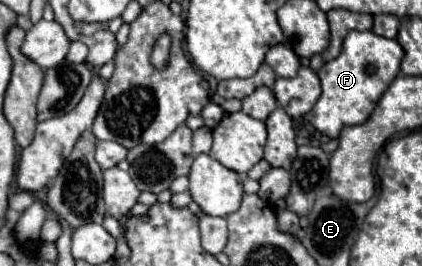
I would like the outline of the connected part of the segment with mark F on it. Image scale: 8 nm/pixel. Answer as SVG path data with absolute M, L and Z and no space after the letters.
M353 31L345 37L339 57L327 61L317 73L321 79L321 97L307 113L307 121L323 135L335 139L345 125L361 125L377 105L381 93L399 75L399 63L405 51L397 39L379 37L373 31Z

